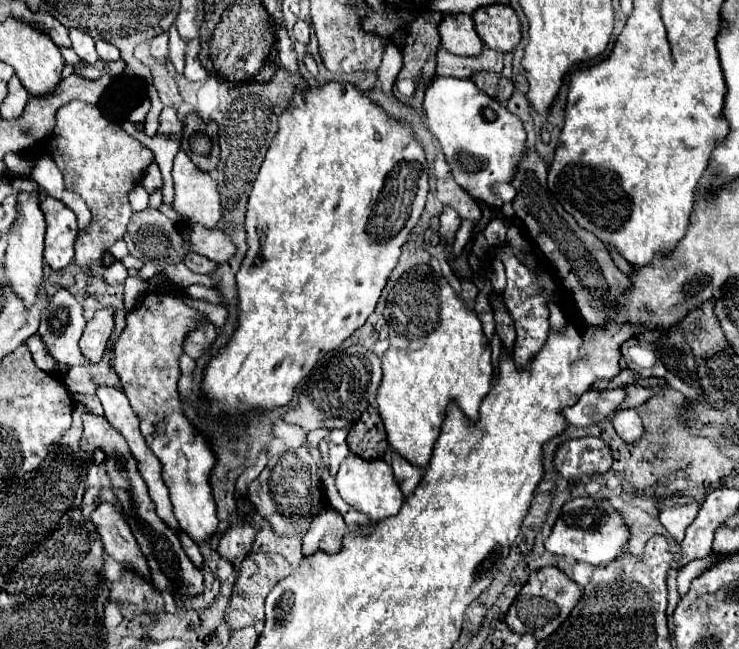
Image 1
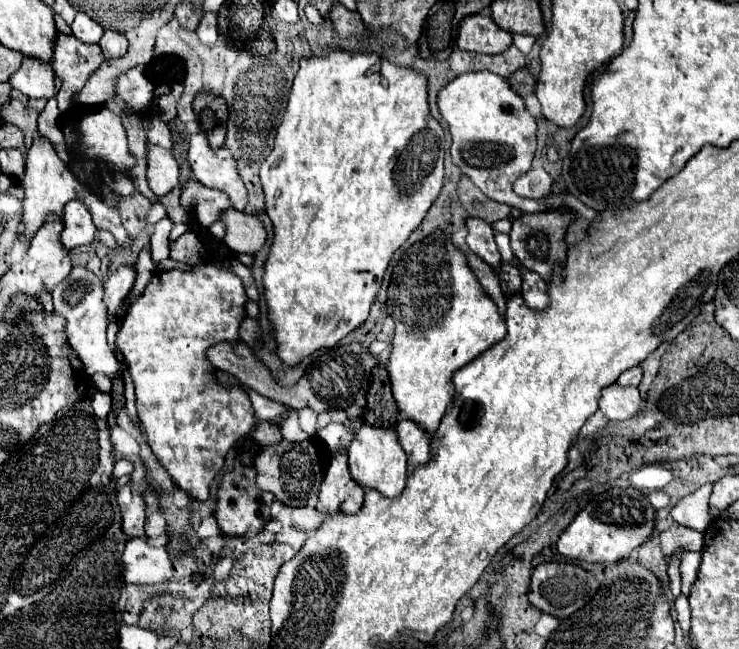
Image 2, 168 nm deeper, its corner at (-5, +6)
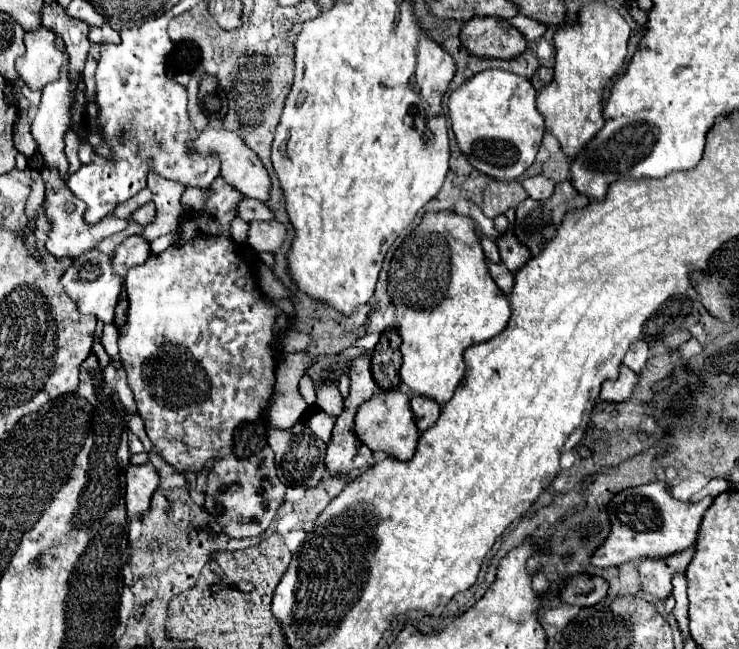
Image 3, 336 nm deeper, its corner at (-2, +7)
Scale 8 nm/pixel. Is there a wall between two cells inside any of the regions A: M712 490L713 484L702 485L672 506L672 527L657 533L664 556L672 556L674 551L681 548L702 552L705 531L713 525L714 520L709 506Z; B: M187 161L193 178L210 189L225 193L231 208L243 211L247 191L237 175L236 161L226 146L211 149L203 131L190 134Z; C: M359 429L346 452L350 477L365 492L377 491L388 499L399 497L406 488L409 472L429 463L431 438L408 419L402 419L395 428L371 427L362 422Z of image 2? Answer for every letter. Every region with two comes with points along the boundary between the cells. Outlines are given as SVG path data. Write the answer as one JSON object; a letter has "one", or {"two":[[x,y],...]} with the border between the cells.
{"A":{"two":[[674,522],[689,527],[704,534]]},"B":"one","C":{"two":[[395,428],[397,440],[406,458],[406,468],[409,471]]}}

